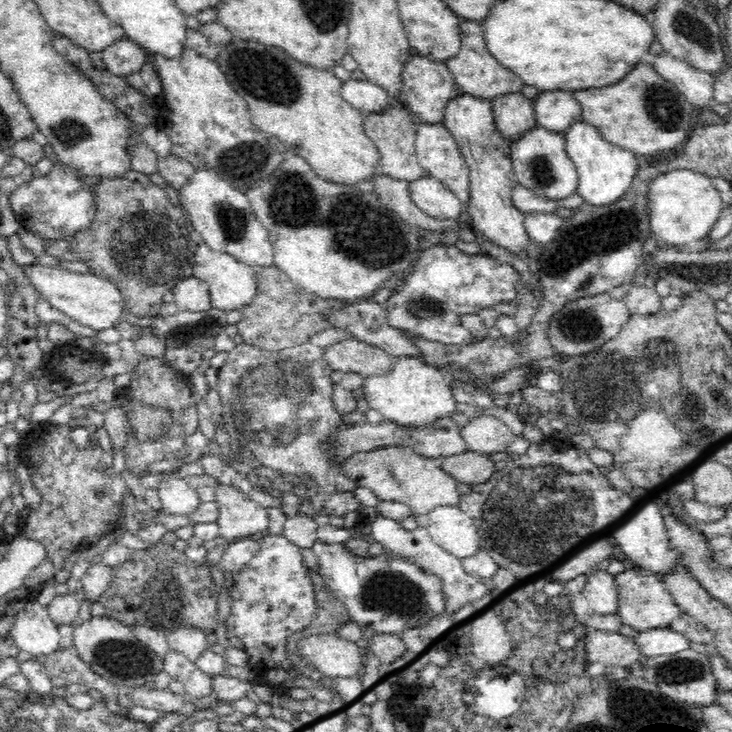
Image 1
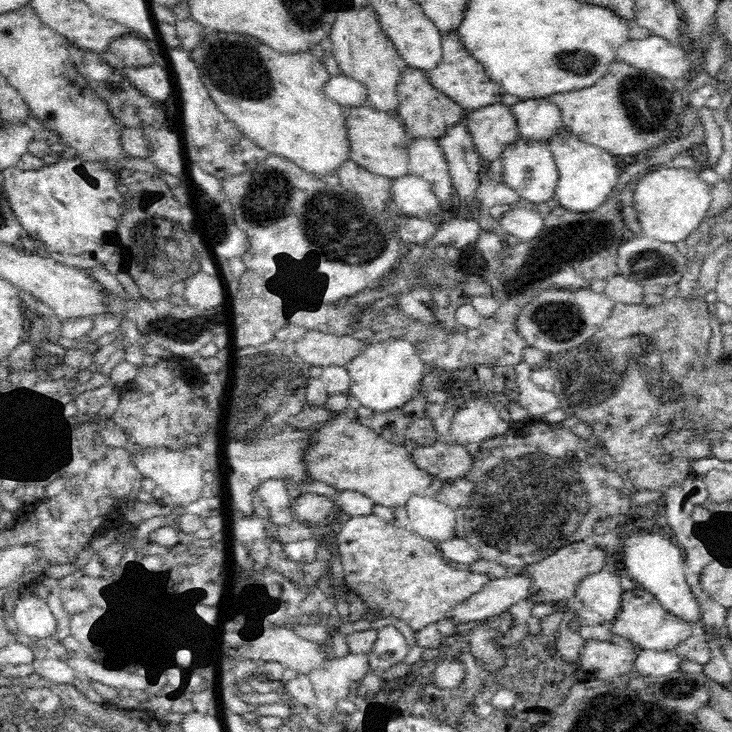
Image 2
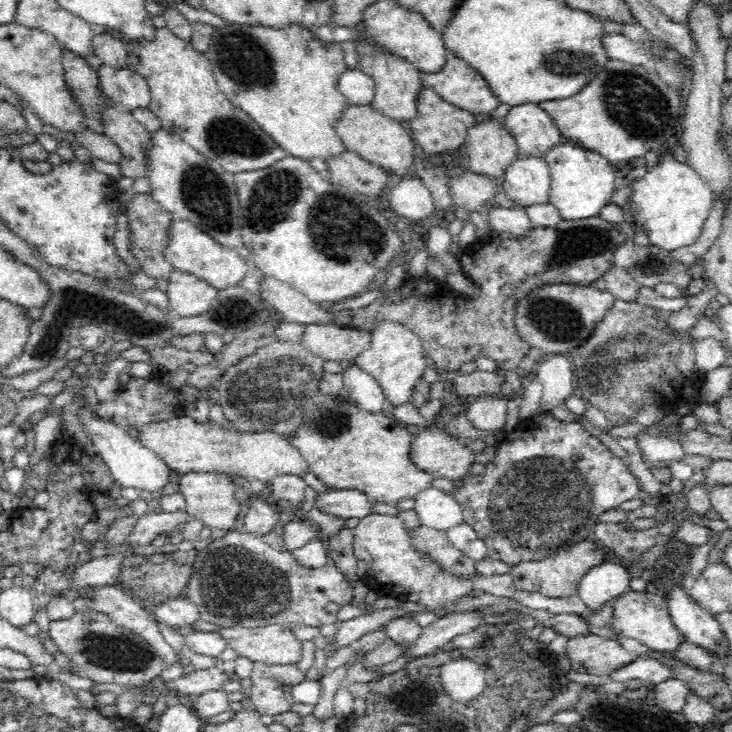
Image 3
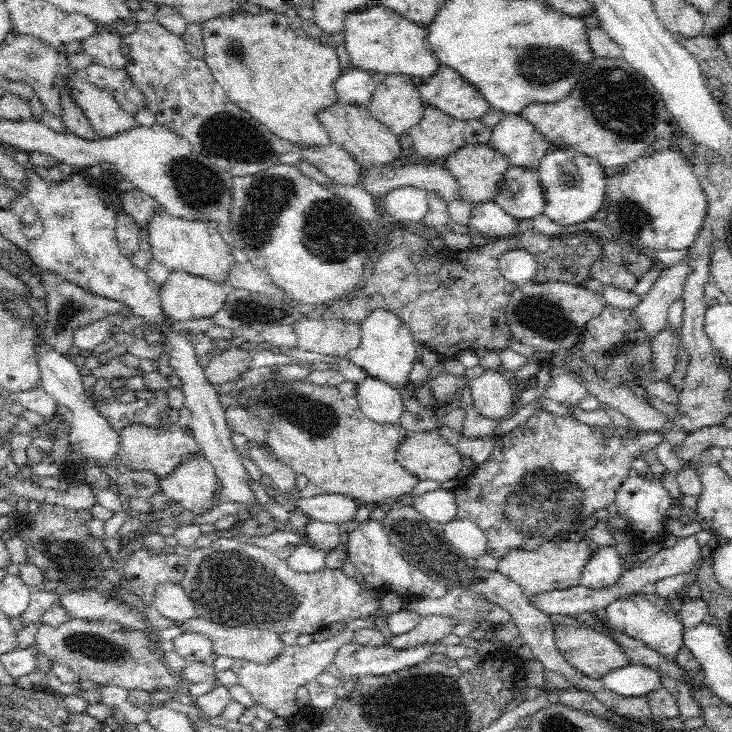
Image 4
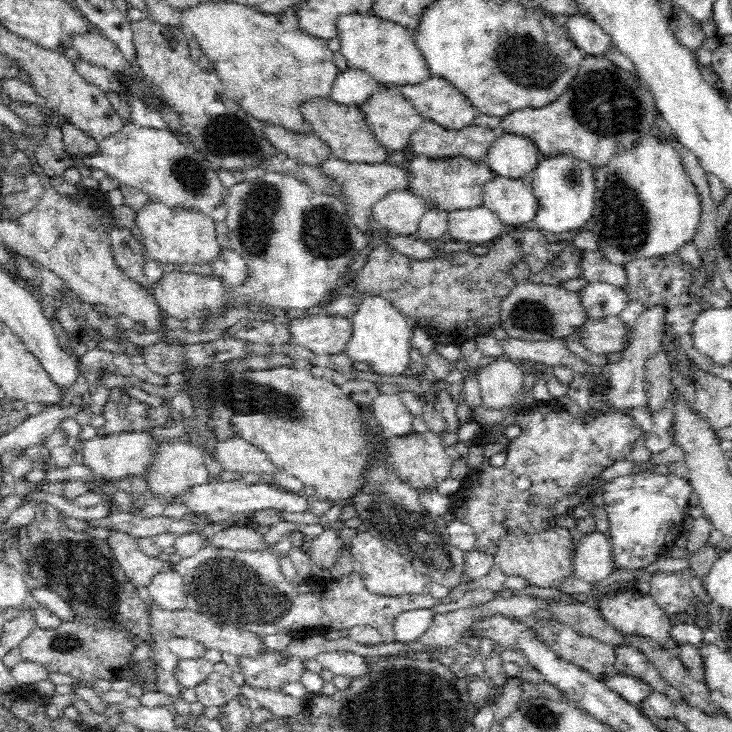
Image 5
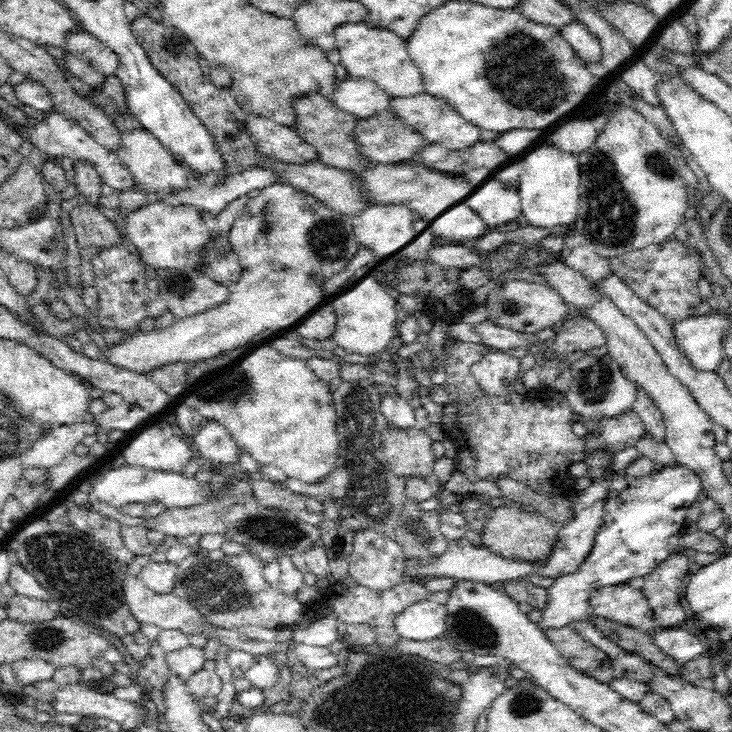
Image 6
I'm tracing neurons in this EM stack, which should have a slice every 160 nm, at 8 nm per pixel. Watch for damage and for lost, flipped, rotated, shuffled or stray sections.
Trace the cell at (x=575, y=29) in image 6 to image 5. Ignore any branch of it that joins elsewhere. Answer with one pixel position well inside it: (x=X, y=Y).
(x=585, y=33)

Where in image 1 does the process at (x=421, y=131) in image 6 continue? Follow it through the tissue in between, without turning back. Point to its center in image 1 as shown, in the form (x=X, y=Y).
(x=477, y=74)

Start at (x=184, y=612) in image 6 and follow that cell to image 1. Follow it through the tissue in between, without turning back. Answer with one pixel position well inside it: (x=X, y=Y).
(x=334, y=658)

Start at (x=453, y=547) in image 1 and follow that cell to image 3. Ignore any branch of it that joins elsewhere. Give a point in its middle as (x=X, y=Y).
(x=439, y=511)

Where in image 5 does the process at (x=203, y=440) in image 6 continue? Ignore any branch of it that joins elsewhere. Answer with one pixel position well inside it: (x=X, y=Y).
(x=237, y=456)

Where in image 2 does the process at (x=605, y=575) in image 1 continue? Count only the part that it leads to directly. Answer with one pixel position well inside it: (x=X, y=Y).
(x=598, y=597)

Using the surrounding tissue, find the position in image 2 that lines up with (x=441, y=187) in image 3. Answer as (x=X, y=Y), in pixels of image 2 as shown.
(x=432, y=188)

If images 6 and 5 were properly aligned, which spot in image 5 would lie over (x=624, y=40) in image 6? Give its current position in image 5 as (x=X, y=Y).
(x=612, y=26)

